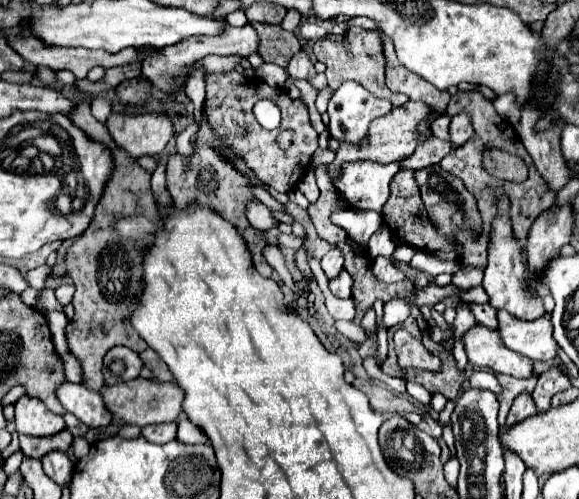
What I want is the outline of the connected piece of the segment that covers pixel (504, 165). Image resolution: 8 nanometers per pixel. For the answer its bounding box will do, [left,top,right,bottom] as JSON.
[483,149,527,183]

